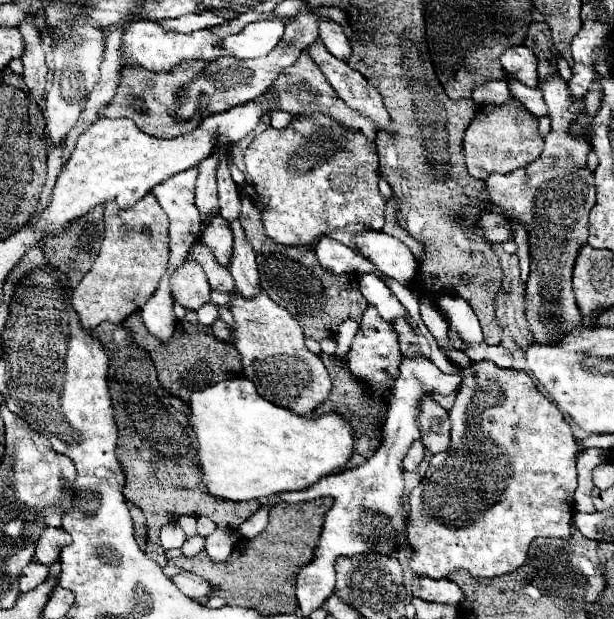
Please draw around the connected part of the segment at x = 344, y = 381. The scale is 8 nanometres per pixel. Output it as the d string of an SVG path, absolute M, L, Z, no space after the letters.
M323 352L319 356L327 367L329 375L331 375L333 389L331 389L327 401L323 405L319 405L313 413L321 415L321 413L327 413L327 411L337 411L345 419L349 419L353 423L353 431L355 431L355 453L369 459L375 453L375 449L381 445L381 427L383 427L383 421L385 421L385 415L387 415L387 401L383 397L371 397L369 387L363 381L355 379L347 371L347 361L345 359L336 359L334 356Z

